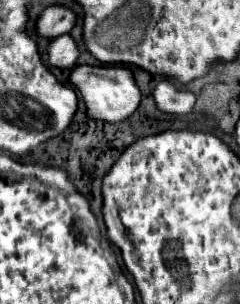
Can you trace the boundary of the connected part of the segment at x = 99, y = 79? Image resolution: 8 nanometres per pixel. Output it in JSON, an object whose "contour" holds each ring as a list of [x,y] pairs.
{"contour":[[[76,65],[70,75],[70,81],[80,89],[84,95],[88,115],[102,121],[122,121],[132,115],[140,103],[140,89],[136,85],[134,73],[122,65]]]}

